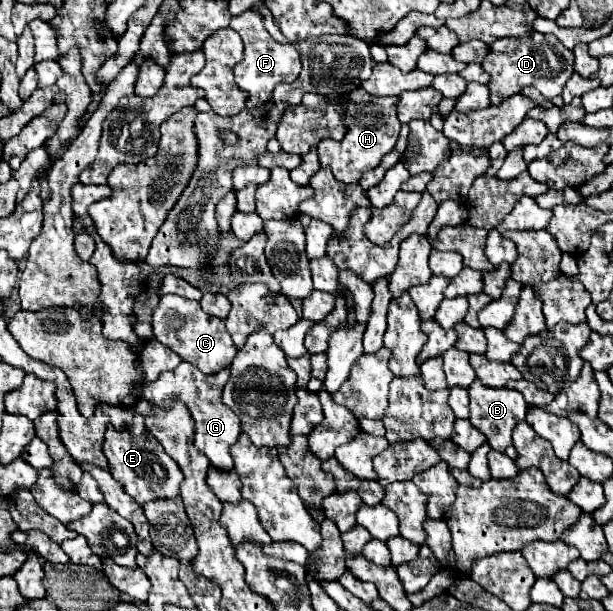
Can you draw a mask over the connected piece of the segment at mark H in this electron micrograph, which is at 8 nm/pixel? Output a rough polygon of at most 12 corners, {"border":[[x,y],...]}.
{"border":[[345,94],[345,138],[319,162],[345,184],[381,164],[399,138],[397,98]]}

